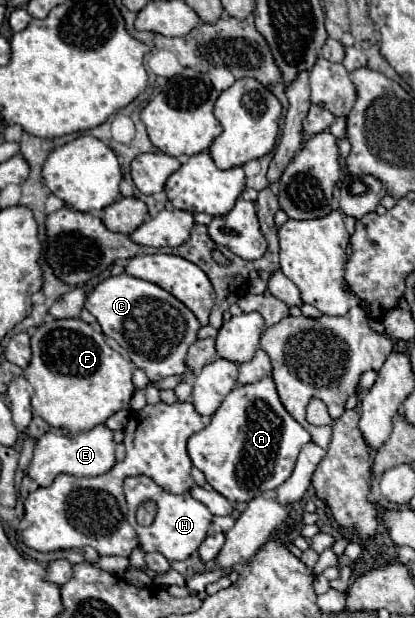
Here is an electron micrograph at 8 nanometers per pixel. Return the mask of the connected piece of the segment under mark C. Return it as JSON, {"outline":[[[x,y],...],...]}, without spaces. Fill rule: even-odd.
{"outline":[[[120,274],[100,282],[88,294],[84,308],[98,320],[104,336],[112,338],[122,352],[146,372],[150,382],[190,372],[186,366],[186,352],[196,340],[200,322],[170,292],[152,282]]]}

